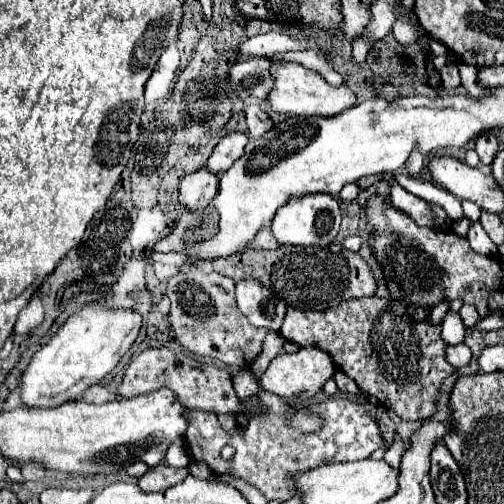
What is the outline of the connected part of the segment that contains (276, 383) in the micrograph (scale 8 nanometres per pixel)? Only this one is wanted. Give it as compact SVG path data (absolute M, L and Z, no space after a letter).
M304 346L304 348L300 348L300 350L294 352L294 354L286 354L286 352L284 352L284 354L276 356L276 358L270 362L268 370L260 376L260 386L262 386L264 390L268 390L268 392L280 396L280 398L300 396L300 394L304 394L304 392L308 392L308 398L312 398L312 396L316 396L316 394L322 390L322 386L334 376L334 372L336 372L336 366L334 366L332 358L328 356L328 352L324 352L324 350L316 348L316 346Z

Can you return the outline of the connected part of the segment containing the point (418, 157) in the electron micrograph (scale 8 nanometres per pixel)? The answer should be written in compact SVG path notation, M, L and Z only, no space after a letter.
M419 150L412 151L409 159L407 160L406 164L406 171L410 177L416 177L417 174L422 170L424 167L424 156L420 154Z

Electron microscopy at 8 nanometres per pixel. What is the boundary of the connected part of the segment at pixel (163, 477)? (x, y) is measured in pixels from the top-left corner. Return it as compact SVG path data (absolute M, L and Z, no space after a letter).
M158 464L150 468L144 476L138 478L138 486L144 490L156 490L156 488L168 488L188 474L186 468L168 468L168 464Z

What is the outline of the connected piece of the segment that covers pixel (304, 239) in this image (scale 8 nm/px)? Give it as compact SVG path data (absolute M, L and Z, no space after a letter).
M322 192L298 196L298 198L290 198L284 206L276 210L276 216L272 220L272 234L284 246L312 246L312 244L324 246L336 238L340 220L342 220L342 212L336 196Z

